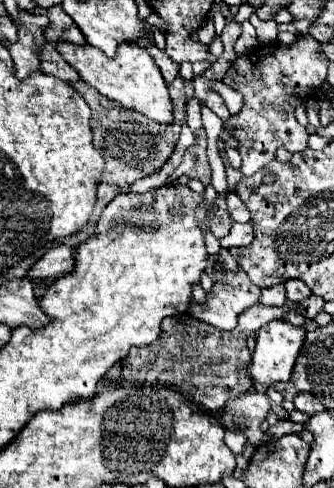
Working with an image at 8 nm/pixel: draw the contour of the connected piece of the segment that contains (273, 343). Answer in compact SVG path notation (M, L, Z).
M282 319L264 325L256 335L256 349L252 351L252 361L248 365L250 379L268 387L278 381L288 381L304 335L306 331L292 327Z

